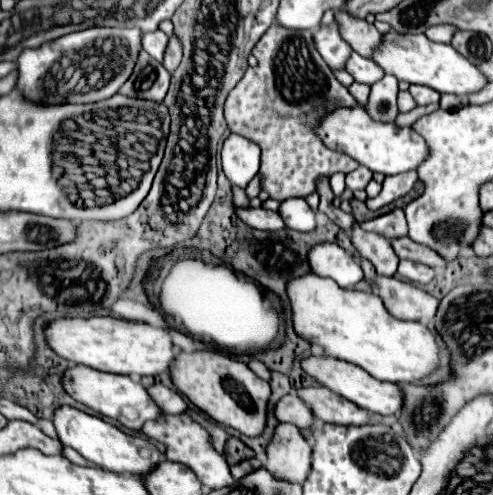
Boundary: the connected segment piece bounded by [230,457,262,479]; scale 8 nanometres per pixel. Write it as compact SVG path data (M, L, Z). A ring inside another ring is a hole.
M256 457L256 459L246 459L246 461L238 463L238 465L234 465L230 471L232 471L232 477L234 477L234 479L240 479L242 475L246 477L246 473L256 471L256 469L260 469L260 467L262 467L262 461Z

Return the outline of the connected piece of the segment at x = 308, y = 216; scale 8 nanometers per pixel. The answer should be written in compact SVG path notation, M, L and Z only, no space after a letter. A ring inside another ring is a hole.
M290 197L288 201L282 201L278 213L280 213L280 217L284 217L284 223L290 229L312 231L316 227L314 211L308 207L306 199L302 199L302 197Z

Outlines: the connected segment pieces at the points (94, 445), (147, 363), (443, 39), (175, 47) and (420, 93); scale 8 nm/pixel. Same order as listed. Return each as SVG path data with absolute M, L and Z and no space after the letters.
M60 407L56 409L52 423L56 427L58 439L62 441L62 445L76 449L82 457L86 457L88 461L96 463L98 467L106 469L106 471L116 471L116 473L136 473L136 475L144 475L148 471L152 471L160 461L160 453L158 449L144 437L140 435L130 435L120 431L116 425L102 421L100 417L88 415L84 411L78 411L74 407Z
M116 317L54 319L44 327L44 337L48 347L66 361L80 363L106 373L120 373L120 375L136 373L140 377L158 375L168 371L174 361L174 347L168 331L146 323L136 323Z
M434 25L432 29L424 31L424 35L430 41L436 41L436 43L450 43L452 41L452 33L456 33L454 25Z
M172 35L168 41L168 47L166 47L162 65L168 69L168 73L174 73L174 69L180 65L180 59L182 59L182 45L180 45L180 39L176 35Z
M410 85L408 89L412 93L412 97L418 101L418 105L428 105L428 103L438 103L440 101L440 93L430 89L430 87L422 87L422 85Z

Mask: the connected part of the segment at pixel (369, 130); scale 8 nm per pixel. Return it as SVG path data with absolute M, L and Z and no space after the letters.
M340 107L338 111L332 109L332 113L324 113L320 125L316 125L316 137L320 137L328 149L346 153L352 159L356 159L360 165L368 167L370 171L378 171L384 175L398 175L416 169L428 155L424 139L418 133L414 133L410 127L372 121L366 109L362 107L354 107L354 109Z

